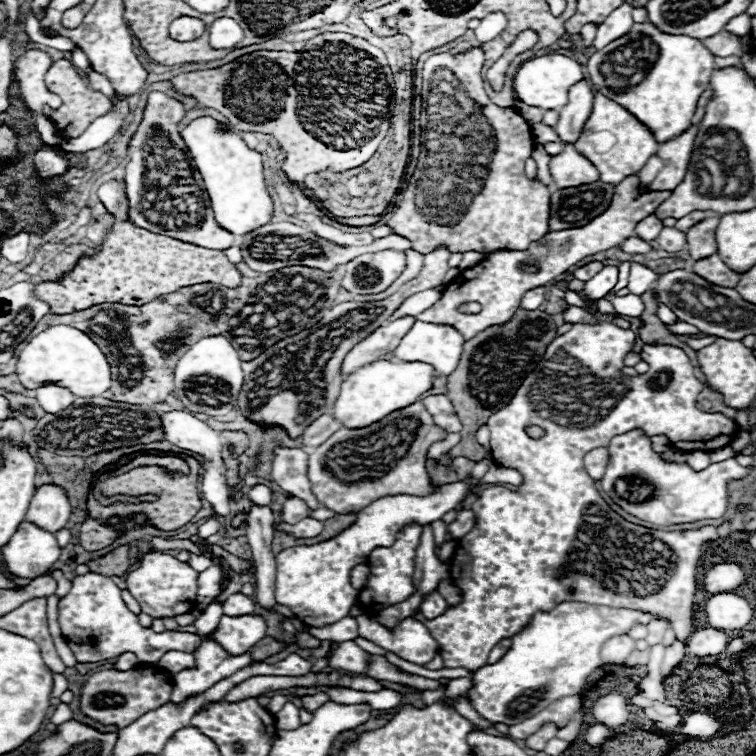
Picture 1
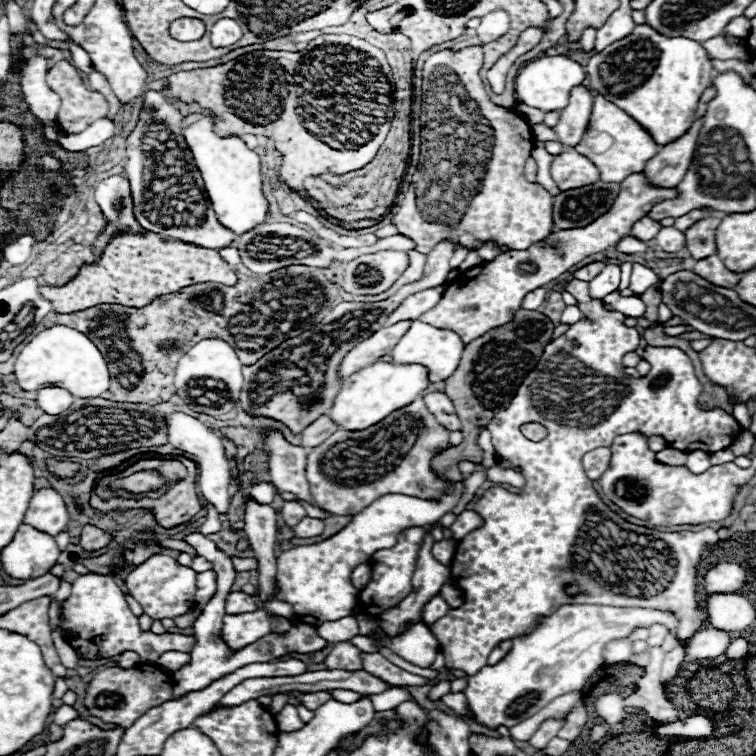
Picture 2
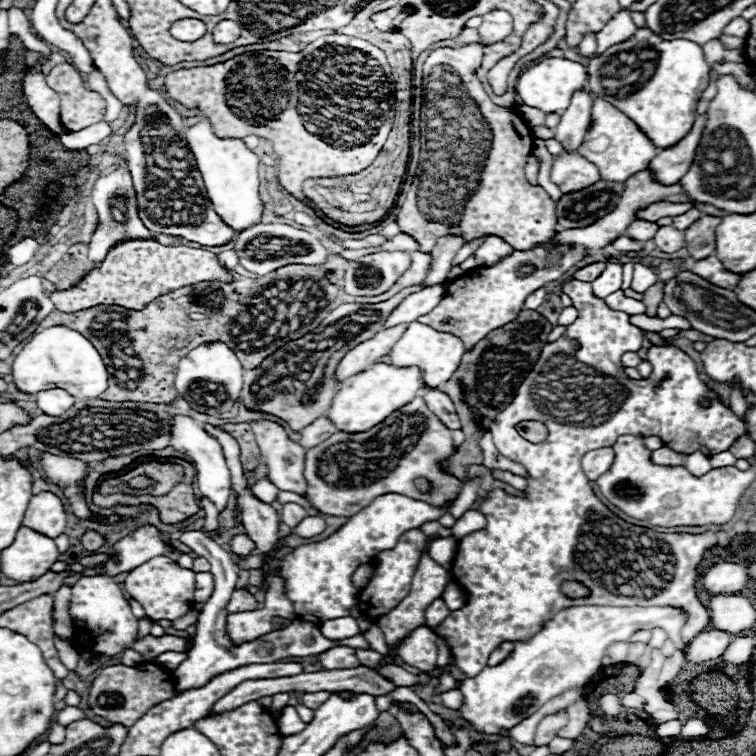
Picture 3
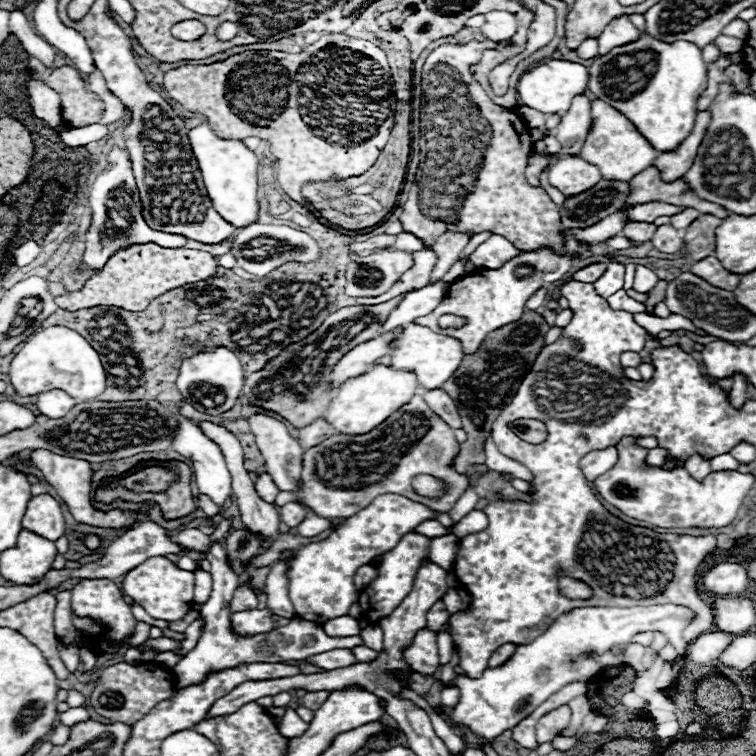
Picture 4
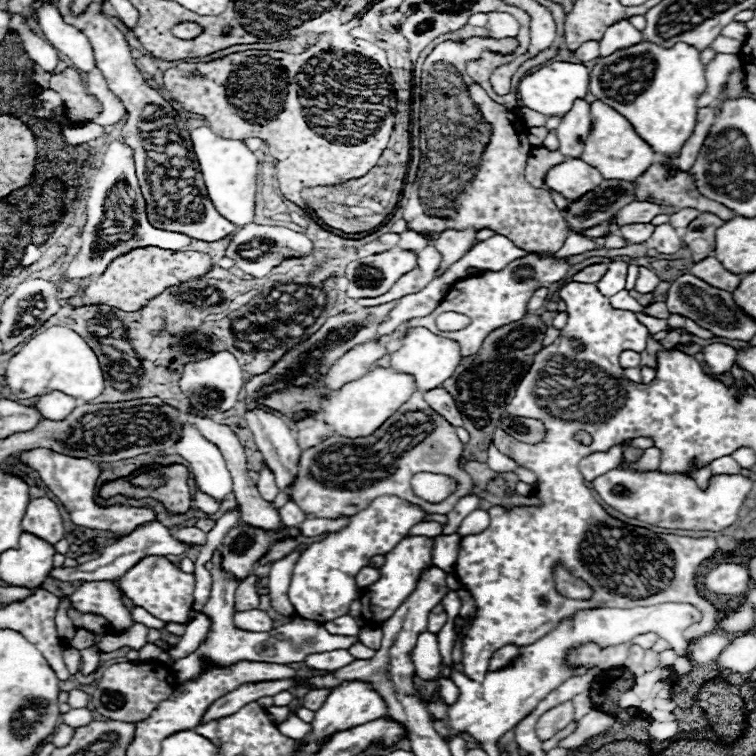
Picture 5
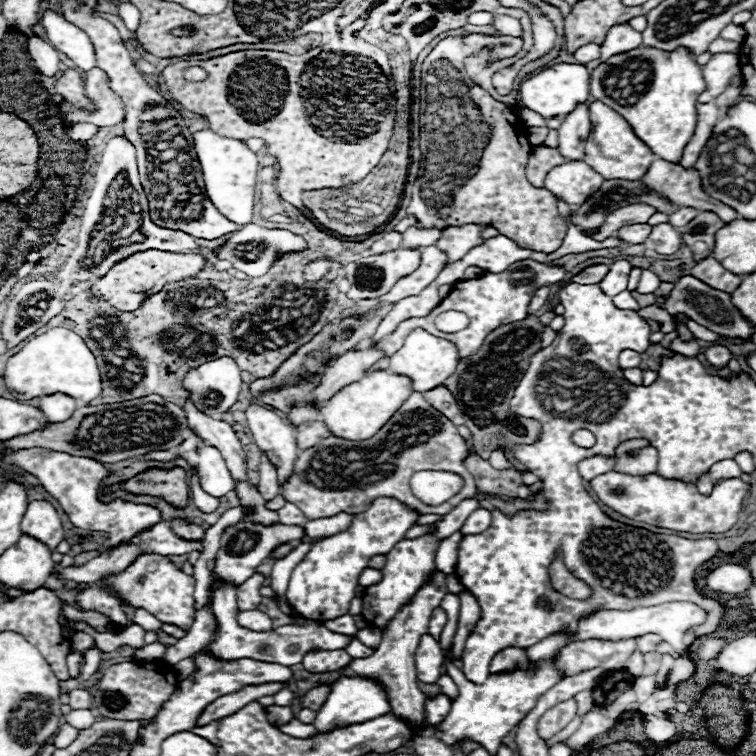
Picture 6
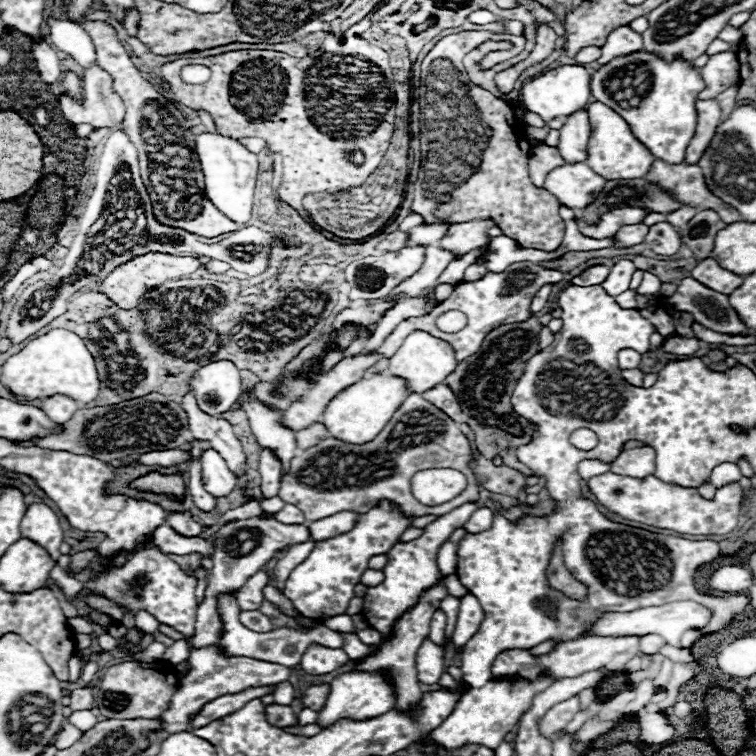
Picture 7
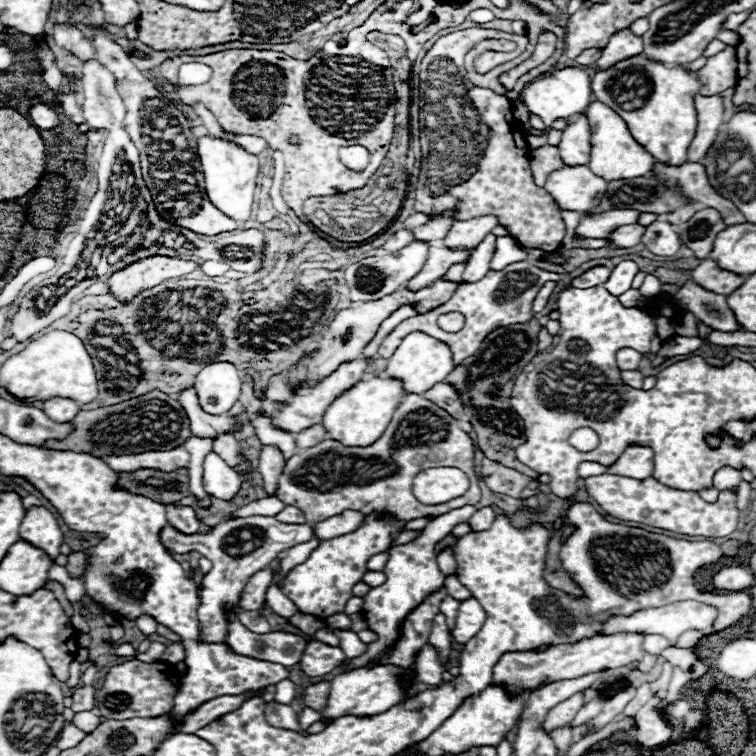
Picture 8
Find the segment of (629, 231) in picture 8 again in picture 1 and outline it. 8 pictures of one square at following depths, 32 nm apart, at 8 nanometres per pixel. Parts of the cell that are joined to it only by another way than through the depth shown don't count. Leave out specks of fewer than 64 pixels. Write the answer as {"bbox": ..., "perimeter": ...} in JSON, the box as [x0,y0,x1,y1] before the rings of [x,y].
{"bbox":[636,216,664,242],"perimeter":[[[648,216],[648,218],[644,218],[642,222],[638,222],[638,226],[636,226],[636,236],[638,238],[642,238],[642,240],[646,240],[646,242],[650,242],[650,240],[656,240],[658,238],[658,234],[660,234],[660,230],[664,228],[664,224],[662,224],[662,218],[656,218],[656,216]]]}

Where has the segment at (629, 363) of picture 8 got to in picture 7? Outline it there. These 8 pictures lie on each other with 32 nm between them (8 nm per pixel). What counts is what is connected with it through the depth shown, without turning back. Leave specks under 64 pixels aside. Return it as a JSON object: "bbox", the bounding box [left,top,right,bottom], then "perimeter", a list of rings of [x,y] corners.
{"bbox":[618,348,640,370],"perimeter":[[[624,348],[624,350],[618,352],[620,370],[632,370],[632,368],[638,368],[638,364],[640,364],[640,354],[636,350]]]}

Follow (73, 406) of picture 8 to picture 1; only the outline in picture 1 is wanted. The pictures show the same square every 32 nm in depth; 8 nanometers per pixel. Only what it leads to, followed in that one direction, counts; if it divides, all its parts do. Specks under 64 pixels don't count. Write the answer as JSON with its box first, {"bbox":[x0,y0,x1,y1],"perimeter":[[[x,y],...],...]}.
{"bbox":[36,384,74,414],"perimeter":[[[46,384],[46,386],[40,386],[36,390],[36,400],[38,404],[50,412],[50,414],[58,414],[60,410],[68,408],[72,402],[74,402],[74,394],[62,386],[56,386],[56,384]]]}

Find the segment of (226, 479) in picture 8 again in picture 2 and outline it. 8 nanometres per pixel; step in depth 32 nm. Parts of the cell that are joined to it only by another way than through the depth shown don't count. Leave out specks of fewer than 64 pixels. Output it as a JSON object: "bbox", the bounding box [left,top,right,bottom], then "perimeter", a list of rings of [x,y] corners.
{"bbox":[166,412,230,514],"perimeter":[[[172,412],[166,416],[166,428],[168,428],[168,442],[174,448],[184,450],[186,454],[192,454],[192,460],[198,464],[198,490],[200,496],[210,502],[219,514],[226,514],[230,510],[230,470],[228,462],[224,458],[224,446],[220,442],[220,436],[216,430],[210,430],[206,424],[196,420],[194,416],[188,416],[184,412]]]}

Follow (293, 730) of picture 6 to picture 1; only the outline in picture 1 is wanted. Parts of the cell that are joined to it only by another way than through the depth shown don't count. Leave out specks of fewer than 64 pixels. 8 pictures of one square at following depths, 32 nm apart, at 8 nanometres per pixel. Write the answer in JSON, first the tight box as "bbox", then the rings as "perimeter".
{"bbox":[274,702,302,730],"perimeter":[[[286,702],[286,706],[274,716],[274,722],[278,724],[278,728],[284,728],[284,730],[298,728],[302,724],[300,722],[300,710],[298,710],[298,706],[294,706],[292,702]]]}

